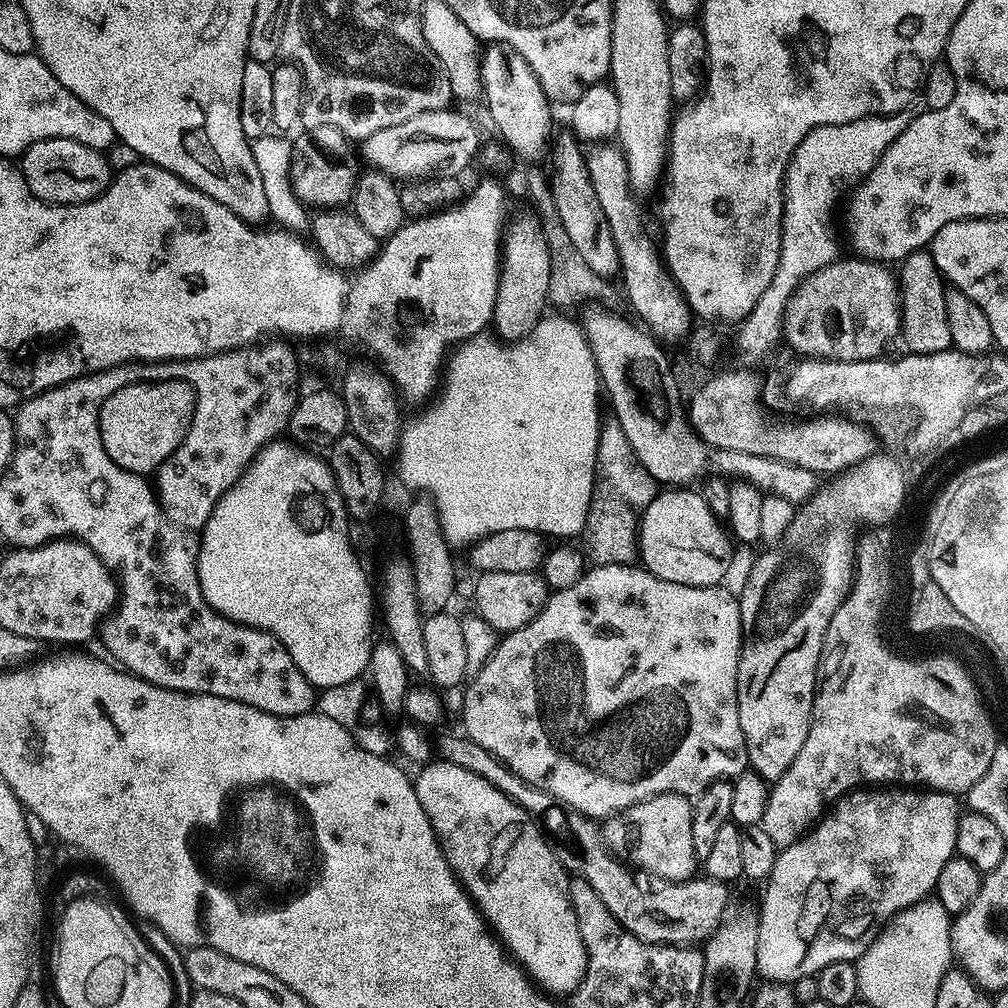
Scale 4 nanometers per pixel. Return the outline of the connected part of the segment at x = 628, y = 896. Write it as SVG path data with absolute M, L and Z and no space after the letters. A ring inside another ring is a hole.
M569 811L567 815L568 832L576 839L576 848L580 851L579 875L595 890L598 898L606 904L606 910L627 932L645 944L700 946L719 929L729 907L729 885L725 881L707 878L674 880L663 885L663 892L644 880L636 880L635 874L622 861L615 860L608 853L593 817L574 811Z

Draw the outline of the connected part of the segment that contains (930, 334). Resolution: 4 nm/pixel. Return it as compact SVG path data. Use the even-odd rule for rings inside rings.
M931 251L910 252L898 268L900 336L914 355L932 355L952 348L950 322L946 322L946 281L936 268Z

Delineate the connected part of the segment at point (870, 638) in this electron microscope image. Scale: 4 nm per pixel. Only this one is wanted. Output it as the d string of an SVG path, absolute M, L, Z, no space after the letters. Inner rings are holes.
M870 624L856 628L860 634L856 634L856 638L852 634L852 642L856 642L852 646L830 646L826 652L832 652L832 658L826 654L826 658L820 658L816 667L816 696L812 699L812 721L806 742L802 742L802 750L798 750L798 758L790 762L786 774L782 774L782 778L771 785L766 810L759 823L777 849L790 846L800 839L824 815L829 805L853 785L923 786L938 792L966 794L974 782L986 774L990 758L994 758L998 743L996 728L967 670L948 656L932 656L929 660L907 660L904 656L895 656L883 639L874 640L874 634L868 634L868 628ZM912 700L924 704L932 712L938 712L946 726L952 728L940 732L942 728L934 728L898 714Z

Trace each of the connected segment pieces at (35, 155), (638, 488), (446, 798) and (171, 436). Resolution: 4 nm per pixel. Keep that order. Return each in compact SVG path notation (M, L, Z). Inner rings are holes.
M54 138L53 140L43 140L37 144L32 144L19 157L18 167L24 181L28 183L28 191L36 199L44 201L45 204L84 204L96 196L101 196L108 188L112 180L113 169L108 169L108 160L103 151L87 148L73 140L66 138Z
M615 418L609 419L603 425L600 432L600 446L596 451L596 482L592 486L592 501L588 507L588 517L584 523L582 541L588 547L587 555L592 555L591 563L599 566L601 564L632 564L638 556L638 544L636 537L640 526L640 518L644 507L650 503L658 494L658 483L643 466L642 462L635 456L630 446L630 438L626 430Z
M447 762L434 763L425 763L419 769L421 772L414 776L414 783L418 802L422 802L422 810L432 823L436 841L440 843L456 879L464 885L465 892L472 897L472 903L502 941L503 947L519 961L537 985L549 988L546 989L549 993L575 992L584 980L588 959L578 930L578 918L568 896L569 877L564 877L555 850L544 841L536 825L539 823L478 774Z
M150 370L137 371L135 378L124 379L113 388L108 399L99 407L99 441L102 450L110 454L110 462L121 466L140 466L136 464L152 464L159 466L166 462L166 454L172 450L172 446L182 438L184 424L188 412L190 412L190 392L186 388L186 376L184 384L170 384L166 380L156 378Z

